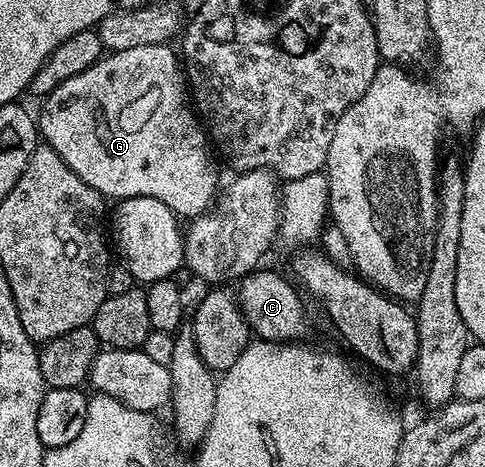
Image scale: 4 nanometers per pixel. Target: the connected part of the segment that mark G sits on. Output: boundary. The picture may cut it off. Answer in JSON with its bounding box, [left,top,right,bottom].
[38,44,217,220]

